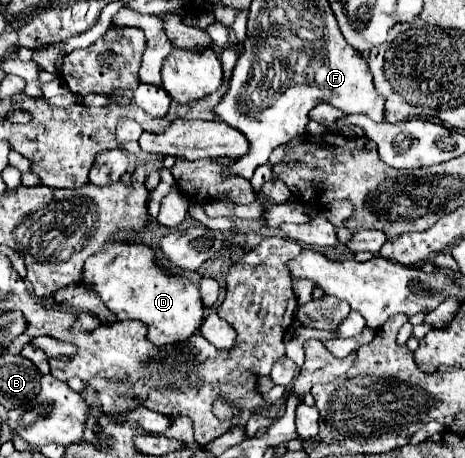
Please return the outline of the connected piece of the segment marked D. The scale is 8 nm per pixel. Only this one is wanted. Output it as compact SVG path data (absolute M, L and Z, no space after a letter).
M110 244L84 264L84 286L98 292L104 304L118 320L140 320L148 328L148 340L154 348L164 350L178 342L190 340L200 332L204 306L198 286L182 276L168 276L156 266L154 252L144 244Z

